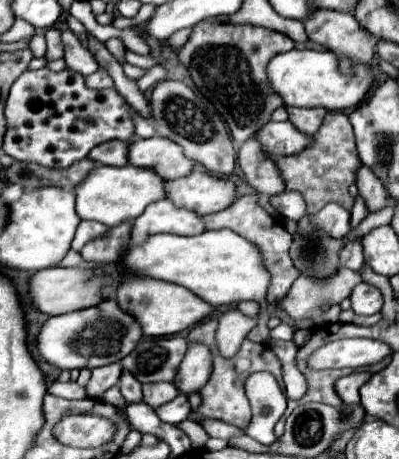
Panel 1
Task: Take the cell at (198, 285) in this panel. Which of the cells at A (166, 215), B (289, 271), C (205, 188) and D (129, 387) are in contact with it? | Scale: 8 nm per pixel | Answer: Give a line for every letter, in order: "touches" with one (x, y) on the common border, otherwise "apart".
A: touches (170, 233)
B: touches (259, 250)
C: apart
D: apart

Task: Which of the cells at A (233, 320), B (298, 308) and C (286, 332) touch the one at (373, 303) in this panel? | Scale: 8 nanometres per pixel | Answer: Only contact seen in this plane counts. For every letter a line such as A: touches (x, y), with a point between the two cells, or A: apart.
A: apart
B: touches (353, 288)
C: apart

